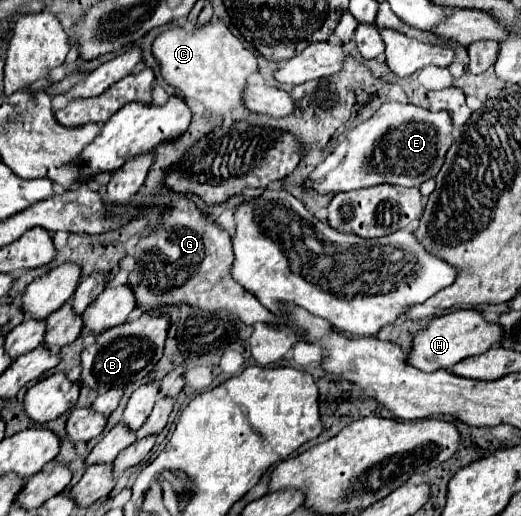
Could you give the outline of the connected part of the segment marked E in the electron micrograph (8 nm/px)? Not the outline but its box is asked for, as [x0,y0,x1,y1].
[304,103,454,195]

